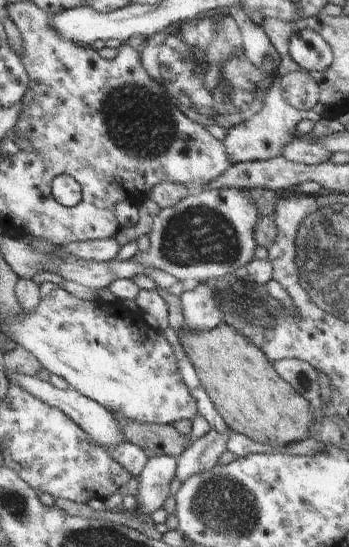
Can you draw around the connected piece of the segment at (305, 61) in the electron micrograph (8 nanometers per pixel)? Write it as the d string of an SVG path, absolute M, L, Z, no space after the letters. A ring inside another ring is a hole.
M309 29L297 31L289 37L288 53L303 71L325 72L333 62L331 48L317 32Z

